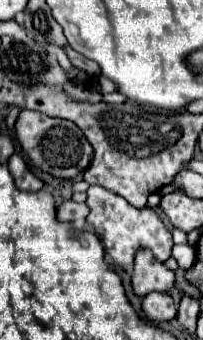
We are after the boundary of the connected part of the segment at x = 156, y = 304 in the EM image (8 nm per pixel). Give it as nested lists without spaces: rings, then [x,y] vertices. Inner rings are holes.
[[[151,292],[143,298],[141,302],[143,314],[149,322],[159,324],[159,322],[169,322],[175,318],[177,310],[173,304],[173,298],[169,294],[161,294],[161,292]]]

